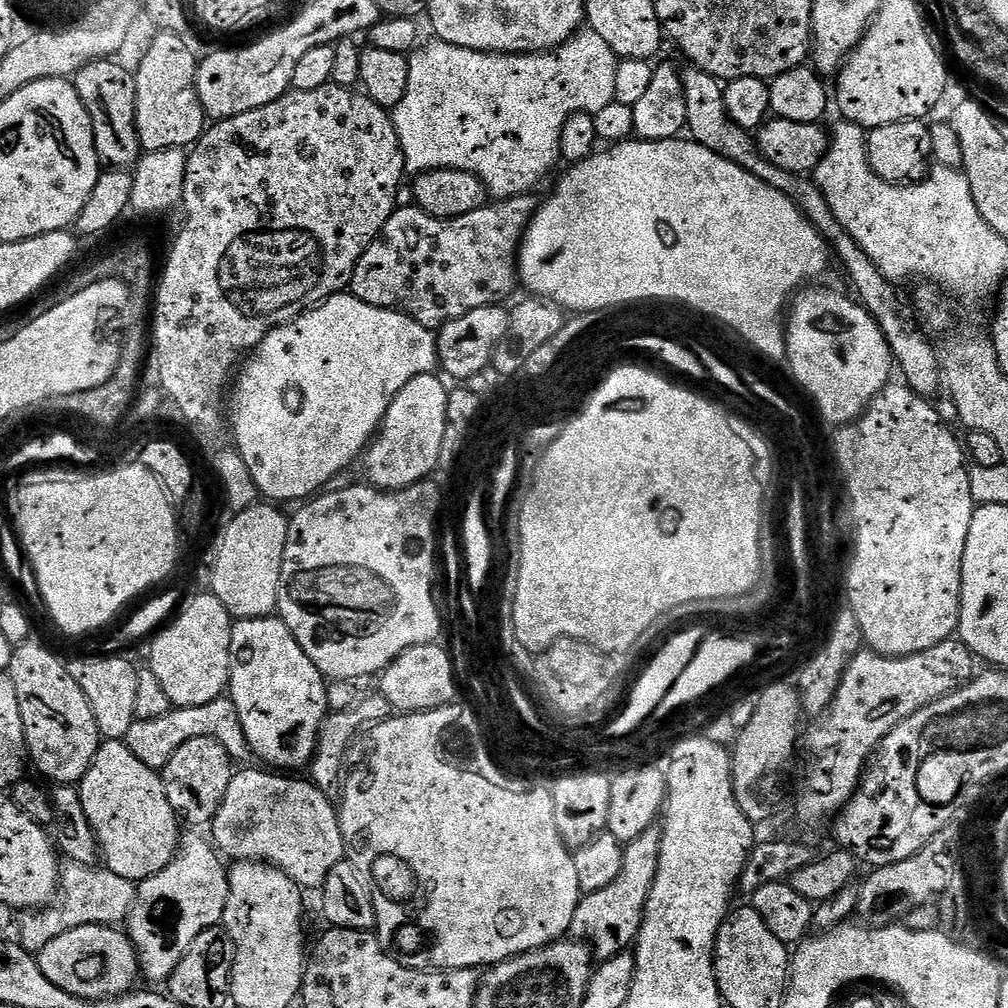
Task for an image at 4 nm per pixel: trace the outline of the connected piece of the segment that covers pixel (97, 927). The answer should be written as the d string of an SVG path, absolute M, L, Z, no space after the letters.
M91 924L78 926L66 934L58 934L54 942L50 942L38 953L40 969L54 986L66 990L66 994L74 994L87 1000L106 1000L110 996L123 996L133 991L135 980L138 980L138 965L136 951L131 940L119 927L107 924Z

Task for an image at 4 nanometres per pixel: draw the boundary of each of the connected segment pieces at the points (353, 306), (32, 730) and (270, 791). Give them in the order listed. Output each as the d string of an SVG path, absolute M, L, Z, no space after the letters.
M351 294L331 296L329 300L325 300L301 312L296 319L279 325L273 332L268 332L266 338L262 338L262 342L247 357L243 367L239 369L238 375L234 380L234 387L230 392L232 432L236 435L236 444L234 446L240 453L241 458L246 462L246 466L254 478L257 493L272 502L280 502L276 500L304 502L309 498L315 497L321 489L328 486L323 486L323 484L330 483L347 464L355 462L356 455L360 451L361 455L371 445L376 433L380 431L380 424L384 421L386 410L390 410L396 395L414 378L435 373L437 368L436 332L433 329L414 322L414 318L410 318L404 312L395 312L392 308L370 306Z
M25 642L12 653L12 661L8 667L8 676L14 682L14 694L18 694L18 710L22 714L24 742L30 764L37 768L53 785L79 785L80 779L90 770L94 758L98 754L102 737L98 730L98 722L94 722L94 710L90 710L90 702L86 702L86 694L82 694L82 686L70 678L67 663L59 660L48 648L40 644Z
M256 768L237 771L233 775L226 798L222 798L222 806L210 825L215 847L229 861L263 860L266 864L281 868L301 889L323 889L330 870L334 870L334 866L338 866L338 862L346 856L337 805L333 801L331 804L328 801L331 799L307 779L291 780L288 777L291 775Z

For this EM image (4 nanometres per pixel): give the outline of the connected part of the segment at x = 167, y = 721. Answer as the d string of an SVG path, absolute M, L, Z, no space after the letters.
M221 698L210 702L206 706L194 706L193 708L173 707L171 712L162 714L162 718L150 718L149 720L135 720L126 730L124 745L146 766L157 770L163 770L170 762L174 750L190 738L214 738L226 746L226 750L232 755L233 761L249 759L250 753L246 734L242 730L242 722L238 718L238 710L231 698Z

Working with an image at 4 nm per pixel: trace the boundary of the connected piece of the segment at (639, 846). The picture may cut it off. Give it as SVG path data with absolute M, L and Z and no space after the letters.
M653 826L624 844L622 870L610 886L589 896L581 895L578 910L574 910L571 939L588 945L593 957L603 962L619 952L629 951L636 943L636 935L644 921L646 902L650 898L650 886L654 886L654 874L658 874L661 829Z

